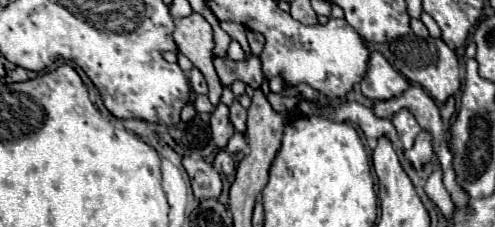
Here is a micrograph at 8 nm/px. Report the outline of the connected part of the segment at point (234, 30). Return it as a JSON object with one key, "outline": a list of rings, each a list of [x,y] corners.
{"outline":[[[220,23],[220,27],[230,35],[232,41],[240,43],[240,47],[244,49],[244,55],[248,57],[250,55],[250,47],[248,47],[248,41],[246,41],[246,35],[244,35],[244,27],[238,25],[238,23]]]}

